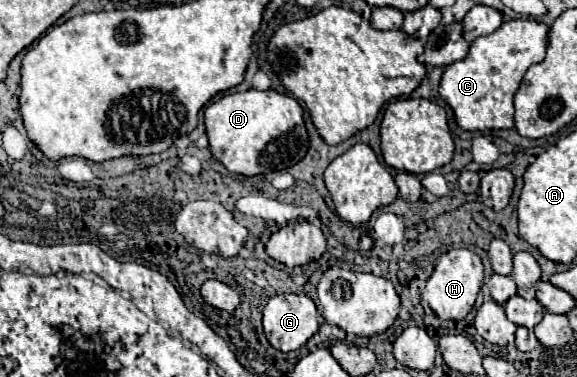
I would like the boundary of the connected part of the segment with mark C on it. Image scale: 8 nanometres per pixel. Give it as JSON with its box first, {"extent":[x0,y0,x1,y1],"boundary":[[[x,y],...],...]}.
{"extent":[440,20,550,130],"boundary":[[[506,20],[492,34],[480,36],[470,44],[468,56],[444,68],[440,80],[440,96],[454,110],[458,128],[462,130],[498,130],[514,126],[512,98],[526,70],[544,60],[550,26],[536,20]]]}

